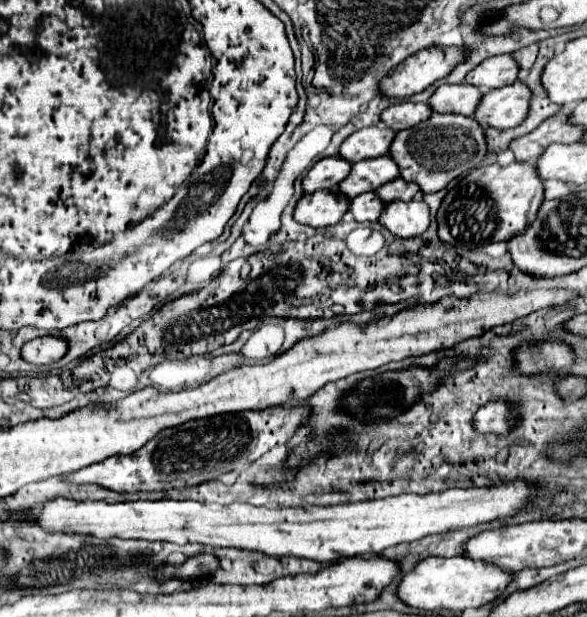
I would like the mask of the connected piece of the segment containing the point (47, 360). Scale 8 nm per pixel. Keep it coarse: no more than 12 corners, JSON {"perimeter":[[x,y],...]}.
{"perimeter":[[56,336],[26,342],[20,356],[30,364],[56,364],[68,348]]}

